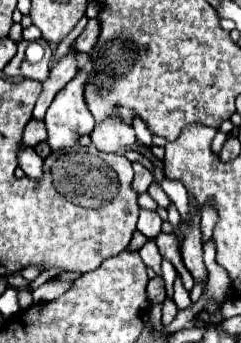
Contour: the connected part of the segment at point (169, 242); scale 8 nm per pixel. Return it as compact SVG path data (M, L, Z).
M161 233L161 235L155 239L155 243L157 243L157 249L159 249L161 257L167 259L167 261L171 261L171 263L175 265L177 273L181 275L181 279L183 279L185 283L191 283L191 275L187 273L187 269L185 269L185 265L183 265L183 261L181 261L181 253L179 253L175 235L173 235L173 233L169 233L169 235Z

